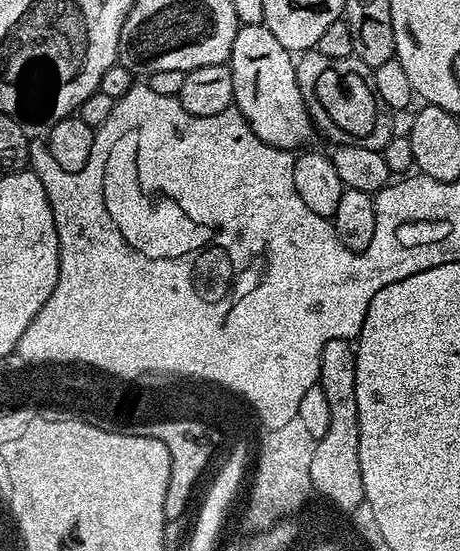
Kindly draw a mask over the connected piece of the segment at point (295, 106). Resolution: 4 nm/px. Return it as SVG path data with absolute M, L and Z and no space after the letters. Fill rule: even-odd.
M245 24L234 38L230 67L234 78L234 107L244 115L250 130L275 148L303 149L312 136L314 118L302 98L293 53L288 52L263 24Z

